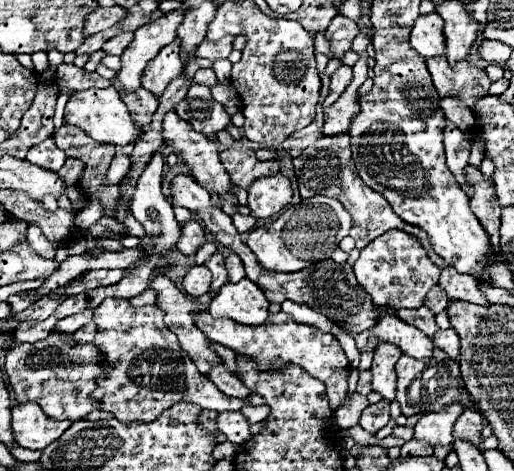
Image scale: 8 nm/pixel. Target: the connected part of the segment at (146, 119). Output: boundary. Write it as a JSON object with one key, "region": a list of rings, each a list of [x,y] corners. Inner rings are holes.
{"region":[[[117,87],[117,91],[121,93],[121,99],[125,101],[125,105],[129,107],[133,119],[137,119],[137,123],[141,123],[141,127],[149,125],[151,119],[153,119],[153,113],[157,111],[157,105],[159,105],[157,97],[149,91],[145,91],[143,87],[133,91],[133,95],[125,95],[121,91],[121,87]]]}

